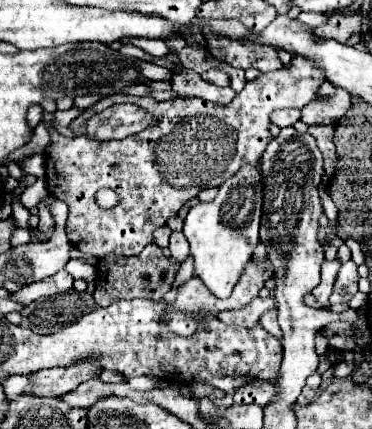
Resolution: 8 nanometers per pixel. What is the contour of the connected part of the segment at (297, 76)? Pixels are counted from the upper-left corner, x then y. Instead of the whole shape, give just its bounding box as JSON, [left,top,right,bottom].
[41,55,325,257]

